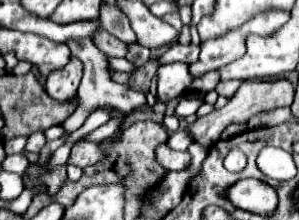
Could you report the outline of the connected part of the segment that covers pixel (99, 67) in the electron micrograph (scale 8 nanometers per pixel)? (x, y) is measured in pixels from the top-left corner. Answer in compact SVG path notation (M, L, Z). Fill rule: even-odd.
M80 38L76 42L66 42L72 56L78 58L82 64L84 64L84 78L80 82L80 90L78 90L78 100L76 100L76 110L72 116L68 116L68 120L62 124L66 132L74 132L78 130L84 120L88 118L88 114L100 106L110 106L110 108L116 108L120 112L132 112L134 108L138 108L140 104L146 104L146 96L142 92L136 92L128 86L122 86L122 84L116 84L110 80L110 72L108 72L108 64L106 64L106 56L92 44L92 40L86 40L86 38Z

